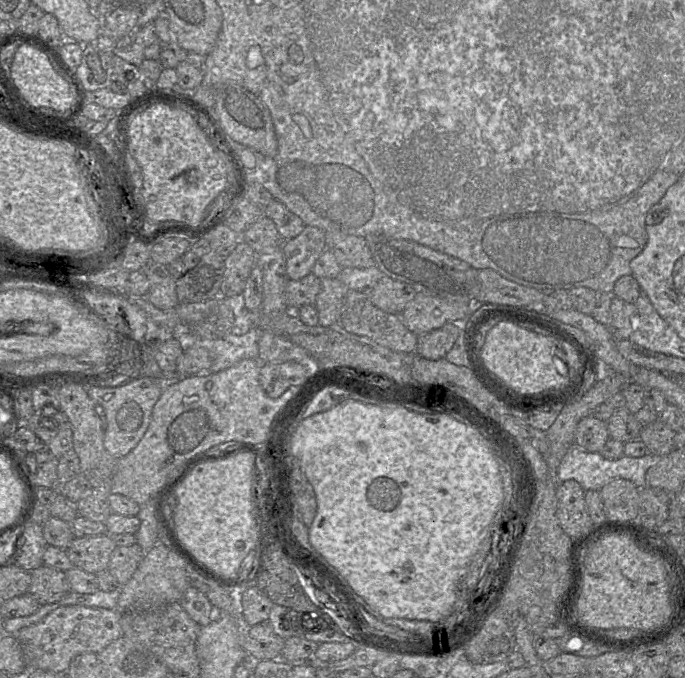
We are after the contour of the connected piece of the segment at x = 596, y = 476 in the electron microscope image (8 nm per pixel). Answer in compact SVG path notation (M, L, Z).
M574 442L560 461L557 468L557 481L575 480L585 491L599 491L612 479L624 478L632 481L638 488L643 488L646 486L647 470L657 463L660 457L648 452L642 457L630 457L623 454L617 459L608 459L599 452L587 451Z

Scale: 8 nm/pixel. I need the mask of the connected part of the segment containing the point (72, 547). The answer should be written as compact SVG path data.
M105 533L97 536L74 537L65 550L73 567L98 574L108 569L110 556L115 547L112 535Z

